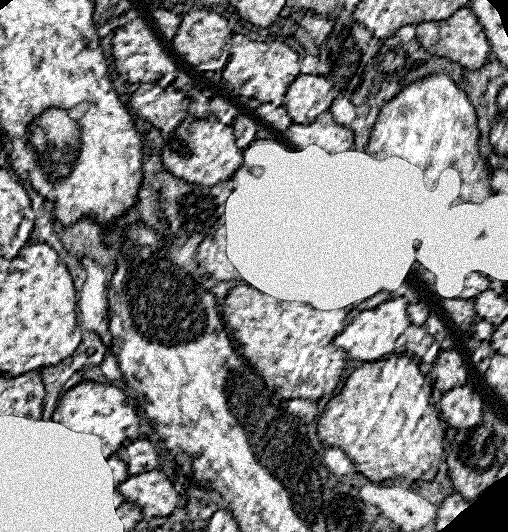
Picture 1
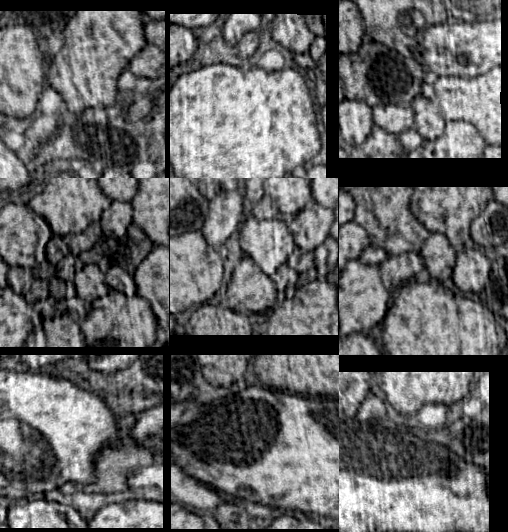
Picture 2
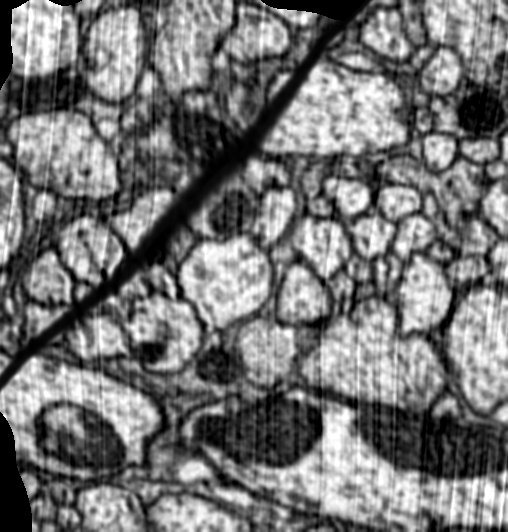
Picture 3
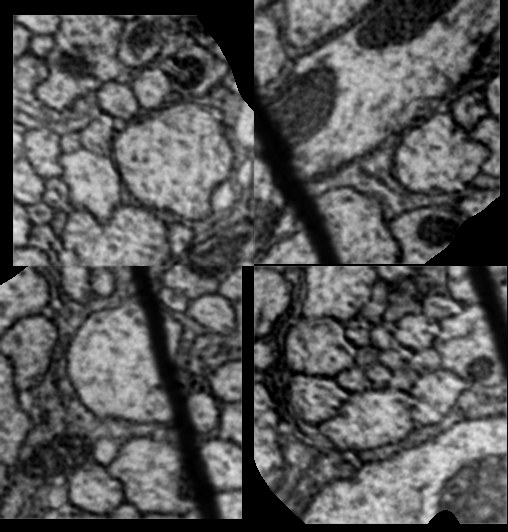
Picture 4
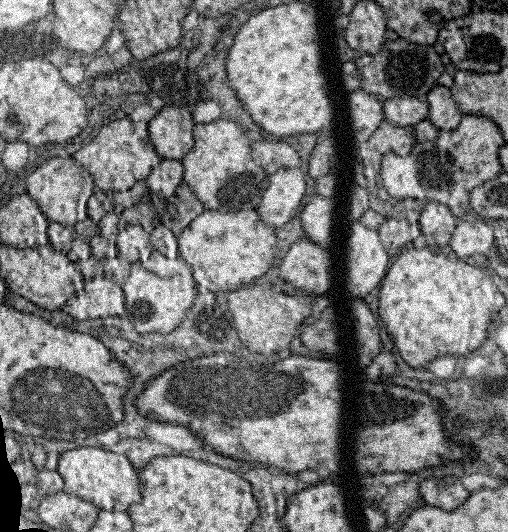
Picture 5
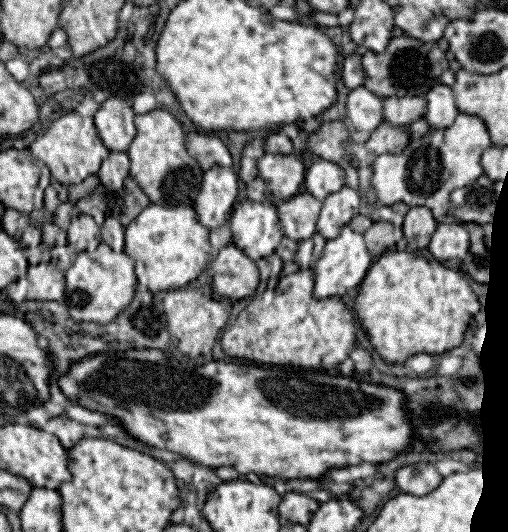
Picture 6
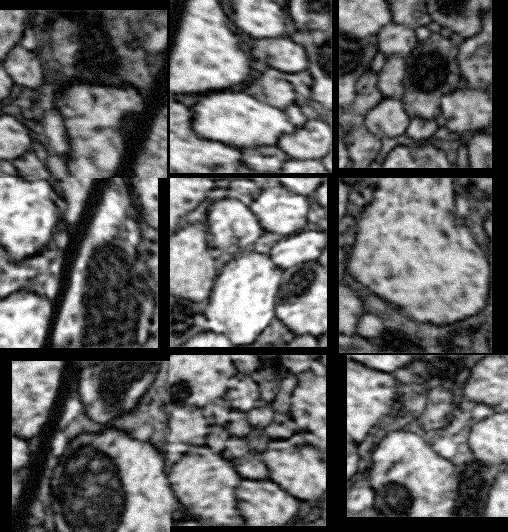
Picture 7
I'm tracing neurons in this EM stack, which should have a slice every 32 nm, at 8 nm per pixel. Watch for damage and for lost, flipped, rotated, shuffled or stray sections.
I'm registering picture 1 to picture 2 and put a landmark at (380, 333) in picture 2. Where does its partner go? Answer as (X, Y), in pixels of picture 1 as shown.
(355, 368)

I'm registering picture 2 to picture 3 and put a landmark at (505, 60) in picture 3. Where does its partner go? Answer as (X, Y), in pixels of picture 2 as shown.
(406, 18)

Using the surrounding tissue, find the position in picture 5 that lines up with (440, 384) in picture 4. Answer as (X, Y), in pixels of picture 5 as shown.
(109, 296)

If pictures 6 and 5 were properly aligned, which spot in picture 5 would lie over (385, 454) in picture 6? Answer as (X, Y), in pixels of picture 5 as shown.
(409, 463)

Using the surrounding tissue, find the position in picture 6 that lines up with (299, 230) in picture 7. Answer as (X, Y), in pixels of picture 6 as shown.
(235, 204)

